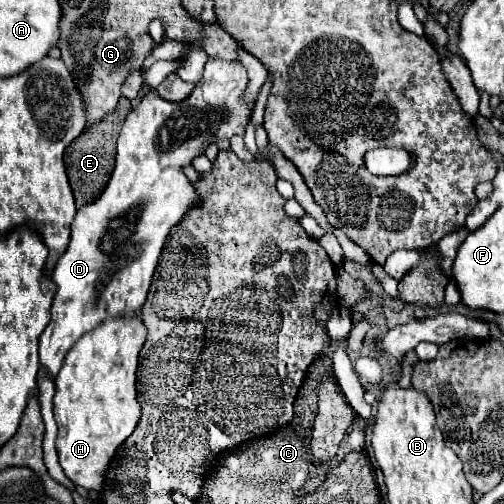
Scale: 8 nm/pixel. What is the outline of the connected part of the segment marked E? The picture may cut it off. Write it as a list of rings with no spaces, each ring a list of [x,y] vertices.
[[[121,98],[115,112],[105,116],[101,122],[87,126],[79,138],[75,138],[67,150],[65,150],[65,166],[67,166],[67,176],[71,182],[71,190],[77,202],[77,208],[81,208],[83,204],[95,200],[103,188],[107,186],[107,180],[111,176],[113,164],[115,164],[115,142],[119,136],[119,128],[123,124],[123,120],[127,118],[127,114],[131,112],[131,102],[127,98]]]

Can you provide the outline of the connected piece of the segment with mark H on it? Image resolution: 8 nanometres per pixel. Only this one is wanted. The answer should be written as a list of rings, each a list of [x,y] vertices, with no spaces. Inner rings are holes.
[[[139,316],[125,320],[109,318],[105,324],[97,326],[95,330],[87,332],[81,340],[77,340],[77,344],[65,356],[63,368],[55,380],[55,398],[53,398],[53,414],[59,428],[55,448],[63,472],[67,474],[67,478],[71,478],[75,486],[95,492],[103,488],[105,472],[109,470],[109,464],[117,448],[123,444],[125,438],[131,436],[131,432],[135,430],[141,418],[141,404],[137,400],[137,388],[135,388],[135,380],[137,380],[135,372],[137,372],[139,350],[143,348],[145,338],[147,338],[145,328]]]

